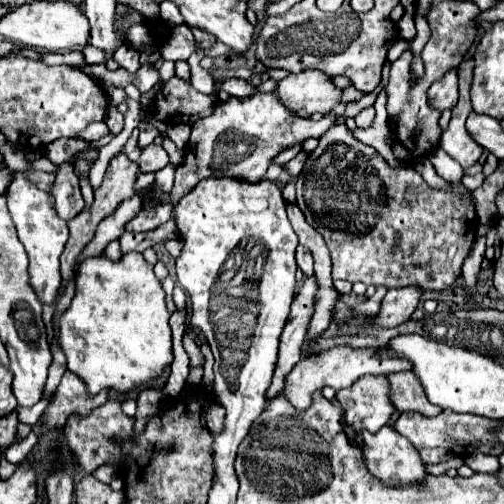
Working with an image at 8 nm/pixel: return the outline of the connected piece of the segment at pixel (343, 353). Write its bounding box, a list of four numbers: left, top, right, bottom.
[282,347,412,409]

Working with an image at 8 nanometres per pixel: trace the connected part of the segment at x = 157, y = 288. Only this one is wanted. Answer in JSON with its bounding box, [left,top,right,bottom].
[60,253,174,395]

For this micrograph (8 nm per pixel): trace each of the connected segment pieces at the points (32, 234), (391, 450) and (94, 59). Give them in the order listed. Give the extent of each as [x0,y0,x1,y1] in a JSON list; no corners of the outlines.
[[6,173,68,305],[362,427,426,485],[82,45,104,65]]

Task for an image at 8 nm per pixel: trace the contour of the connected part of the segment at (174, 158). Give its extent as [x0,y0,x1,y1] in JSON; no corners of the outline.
[162,137,184,167]

